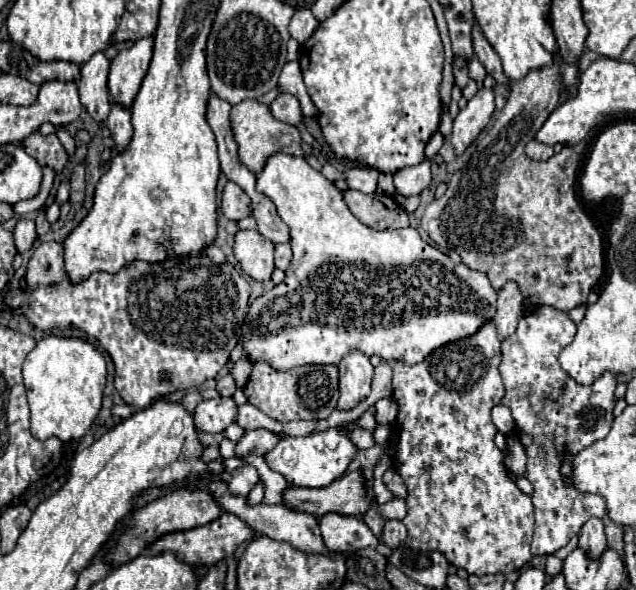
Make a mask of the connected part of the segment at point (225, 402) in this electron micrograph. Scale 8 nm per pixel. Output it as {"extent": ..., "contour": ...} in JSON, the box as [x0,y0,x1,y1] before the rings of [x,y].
{"extent":[193,397,237,433],"contour":[[[217,397],[203,401],[193,411],[195,427],[207,433],[225,431],[237,419],[237,403],[233,397]]]}

